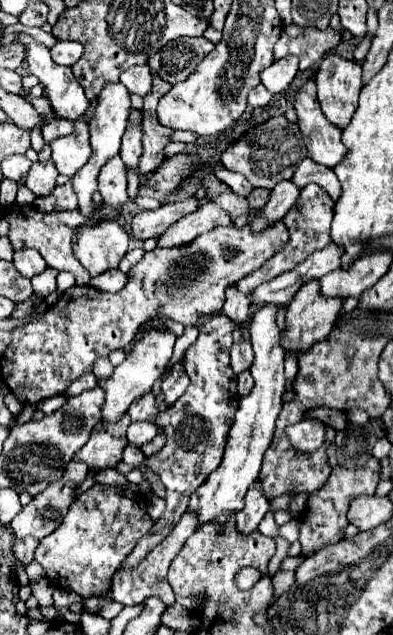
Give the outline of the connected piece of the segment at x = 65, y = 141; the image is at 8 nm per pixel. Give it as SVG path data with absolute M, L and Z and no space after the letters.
M83 119L75 123L75 131L71 135L59 137L51 143L53 155L51 159L55 161L55 167L61 175L73 177L77 169L81 169L89 157L91 157L91 145L89 145L89 127Z

